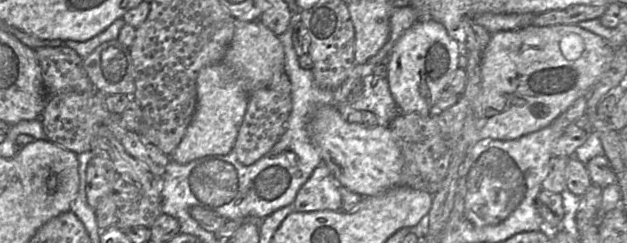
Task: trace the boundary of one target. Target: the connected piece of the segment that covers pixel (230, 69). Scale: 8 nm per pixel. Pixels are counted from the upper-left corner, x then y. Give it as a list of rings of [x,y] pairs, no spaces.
[[[260,19],[235,20],[234,35],[222,60],[201,68],[197,75],[195,112],[181,142],[169,155],[170,160],[186,164],[197,158],[230,153],[251,94],[270,82],[277,82],[284,63],[284,48],[279,37]]]

